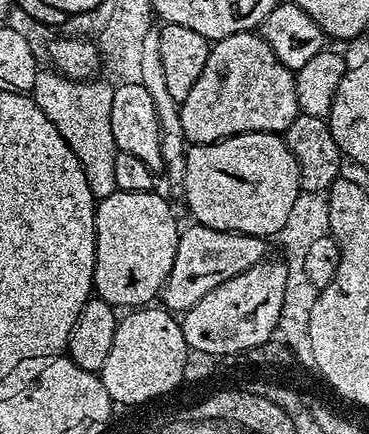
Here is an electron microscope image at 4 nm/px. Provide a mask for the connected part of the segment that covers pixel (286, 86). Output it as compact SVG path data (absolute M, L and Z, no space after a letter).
M254 30L232 34L211 43L208 62L204 62L200 78L196 78L188 98L181 100L179 107L181 125L190 144L211 144L245 132L285 134L299 114L294 73L280 63L276 54L272 54L272 48Z

